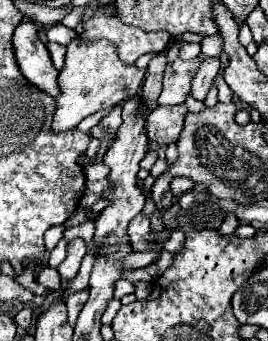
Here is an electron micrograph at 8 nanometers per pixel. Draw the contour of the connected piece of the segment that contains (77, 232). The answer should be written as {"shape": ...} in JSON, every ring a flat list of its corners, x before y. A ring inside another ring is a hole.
{"shape":[[86,221,86,223,78,225,78,227,70,227,70,229,66,229,64,237,66,237,68,241,72,241,74,237,80,237,80,239,84,239,86,243,90,243,92,237,94,237,94,223,92,223,92,221]]}

